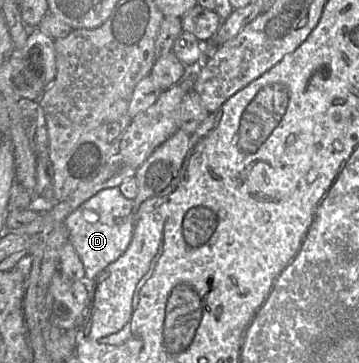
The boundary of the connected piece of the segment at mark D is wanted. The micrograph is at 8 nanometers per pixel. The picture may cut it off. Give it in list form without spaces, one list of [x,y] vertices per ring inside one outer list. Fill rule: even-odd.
[[[119,187],[106,188],[89,198],[67,217],[65,225],[69,231],[69,241],[82,261],[84,281],[93,280],[128,248],[133,236],[133,205],[134,201],[124,197]]]

